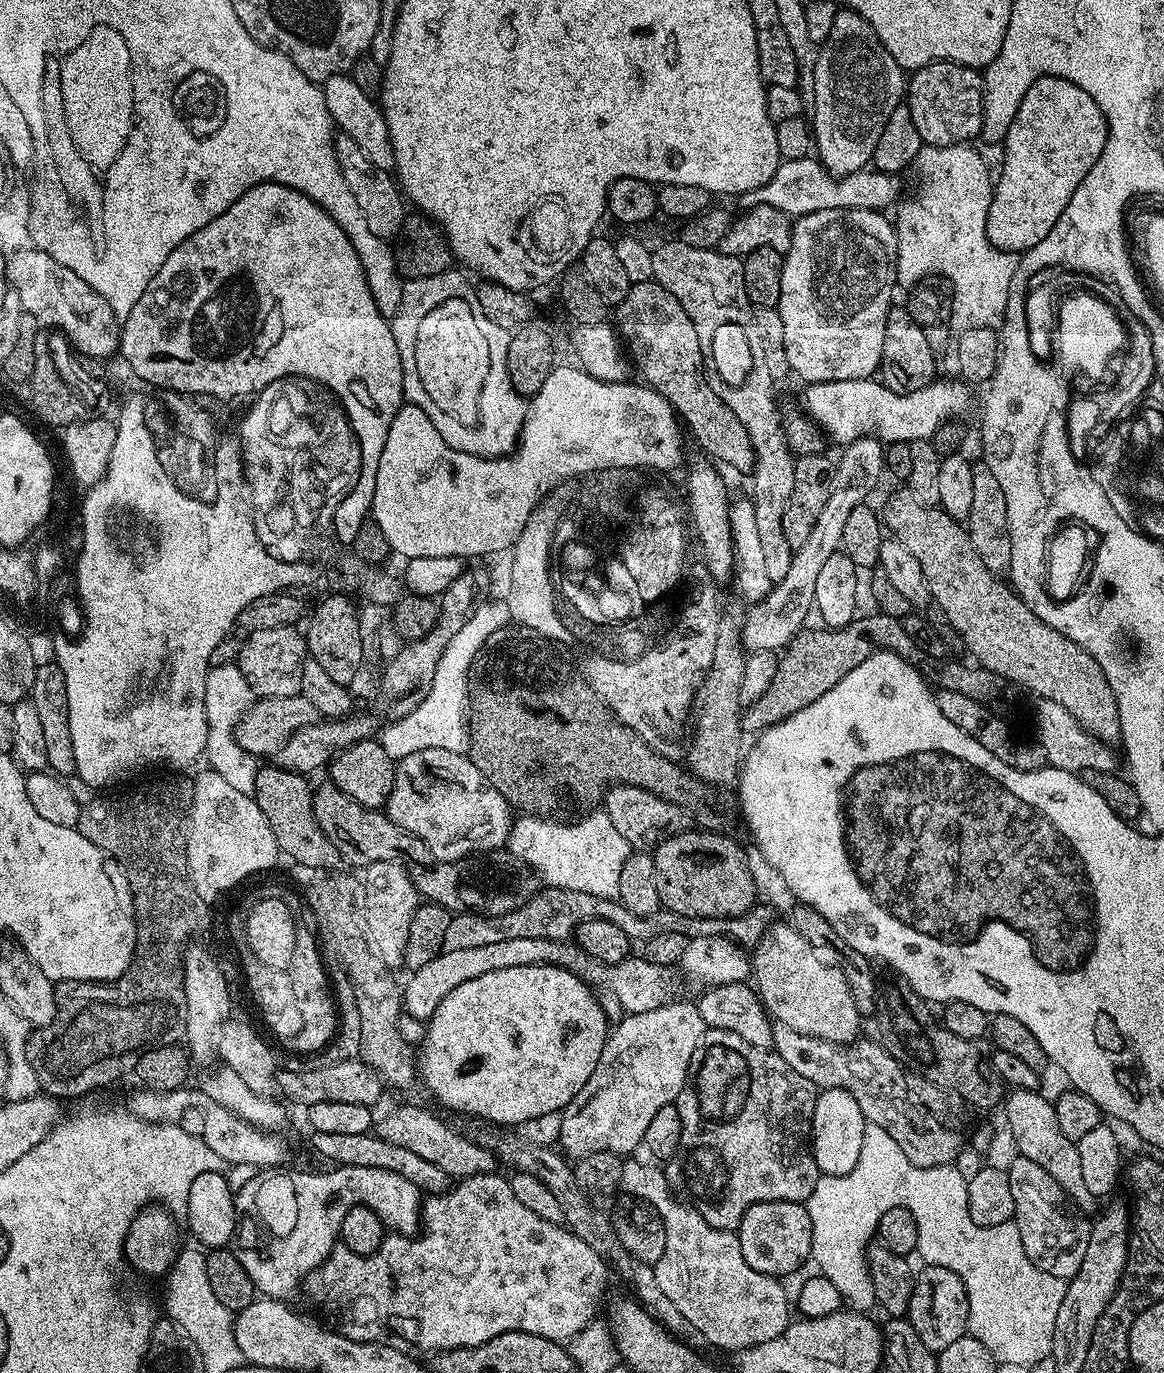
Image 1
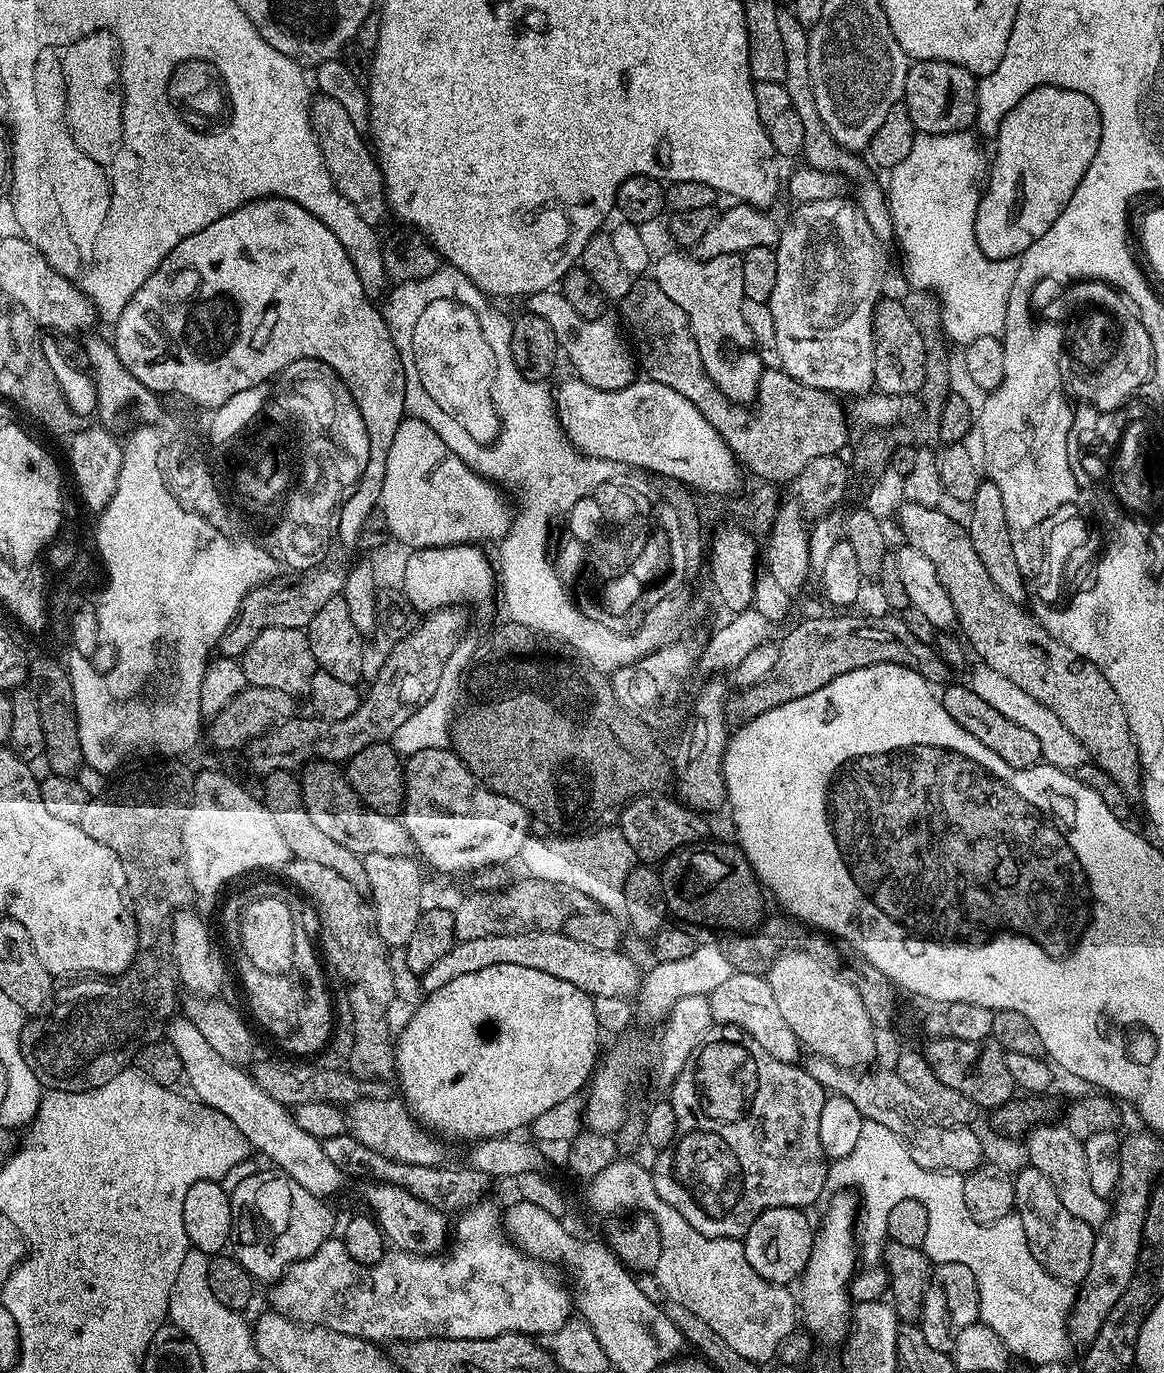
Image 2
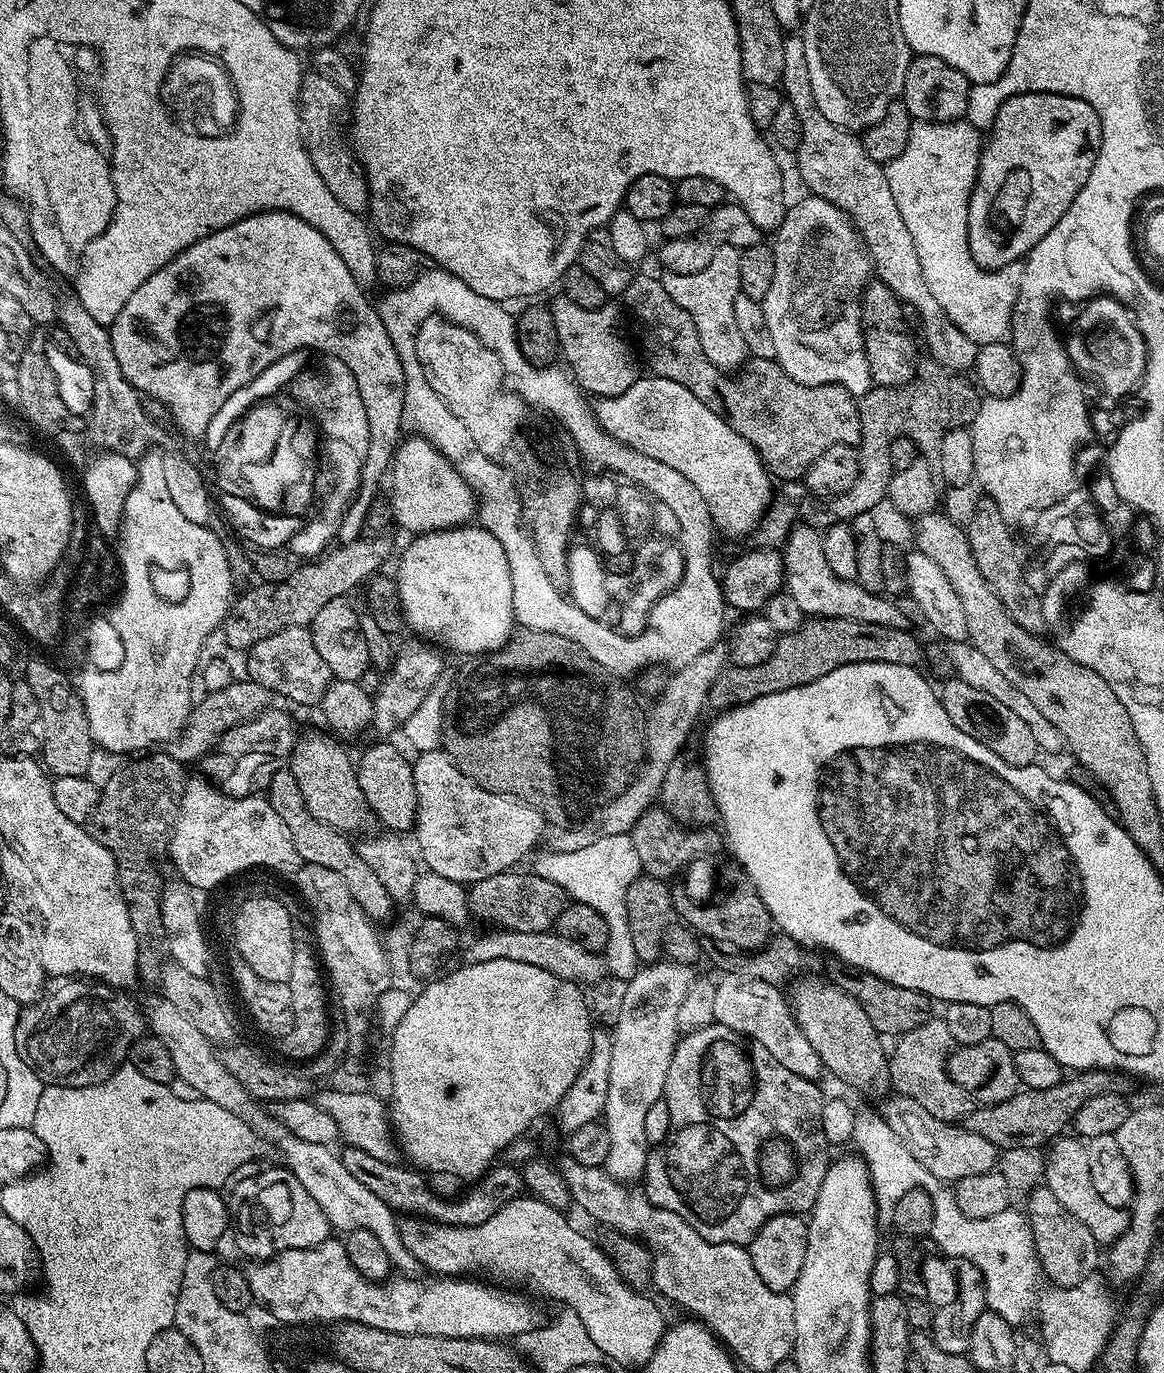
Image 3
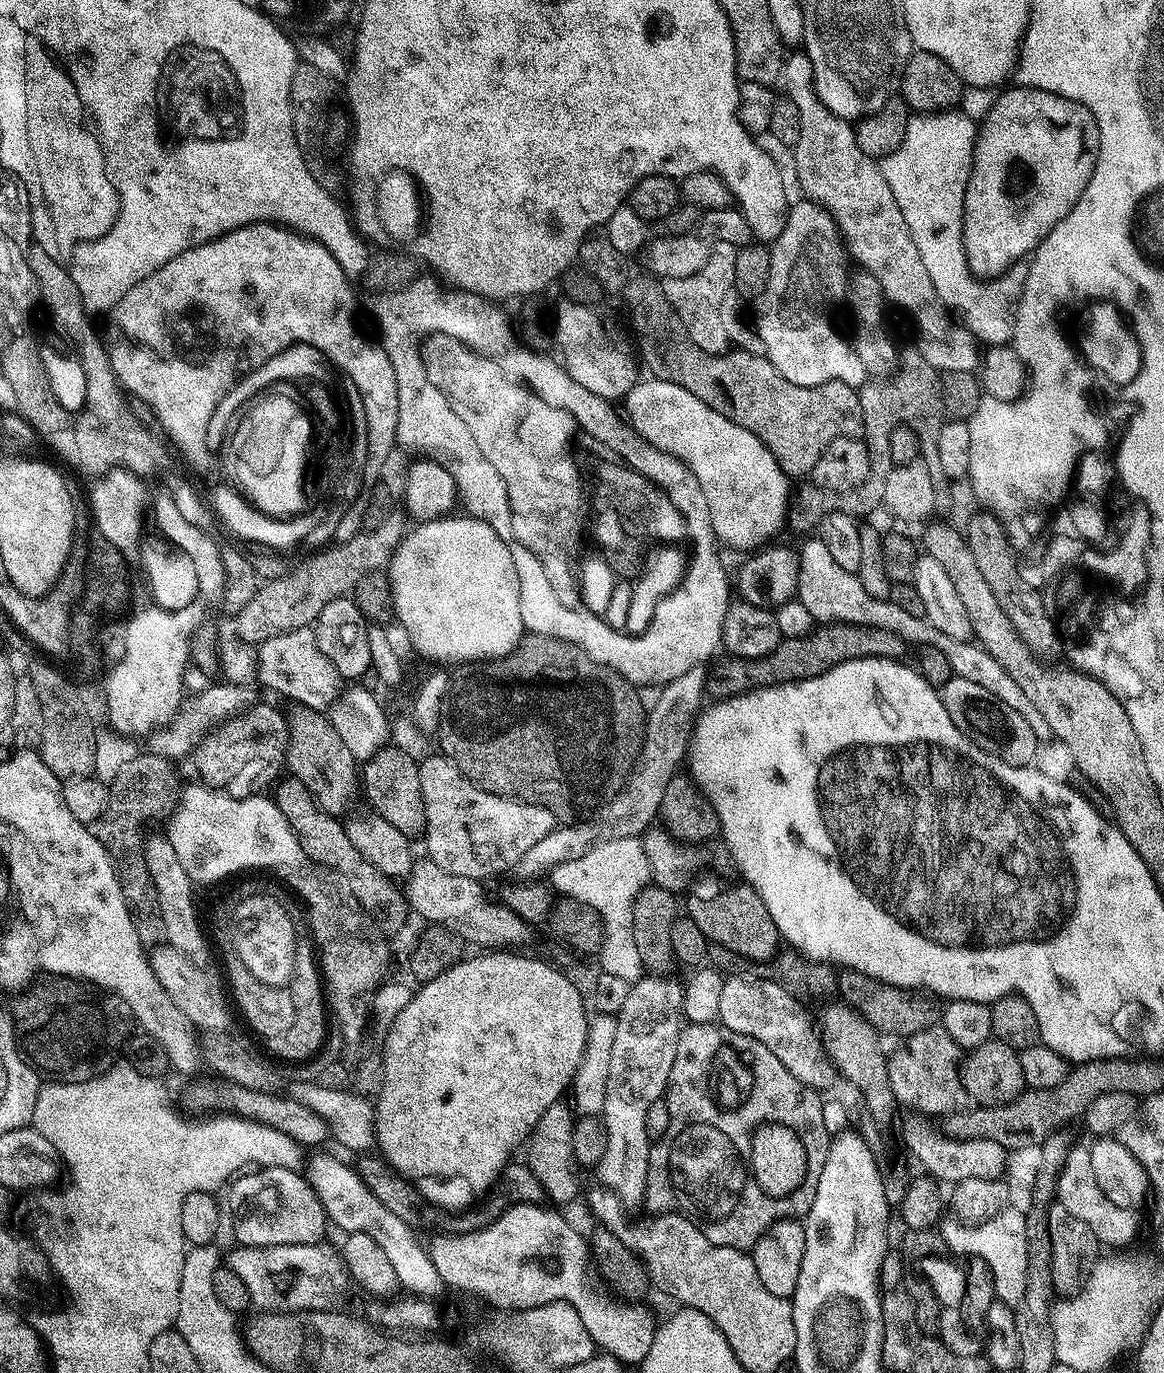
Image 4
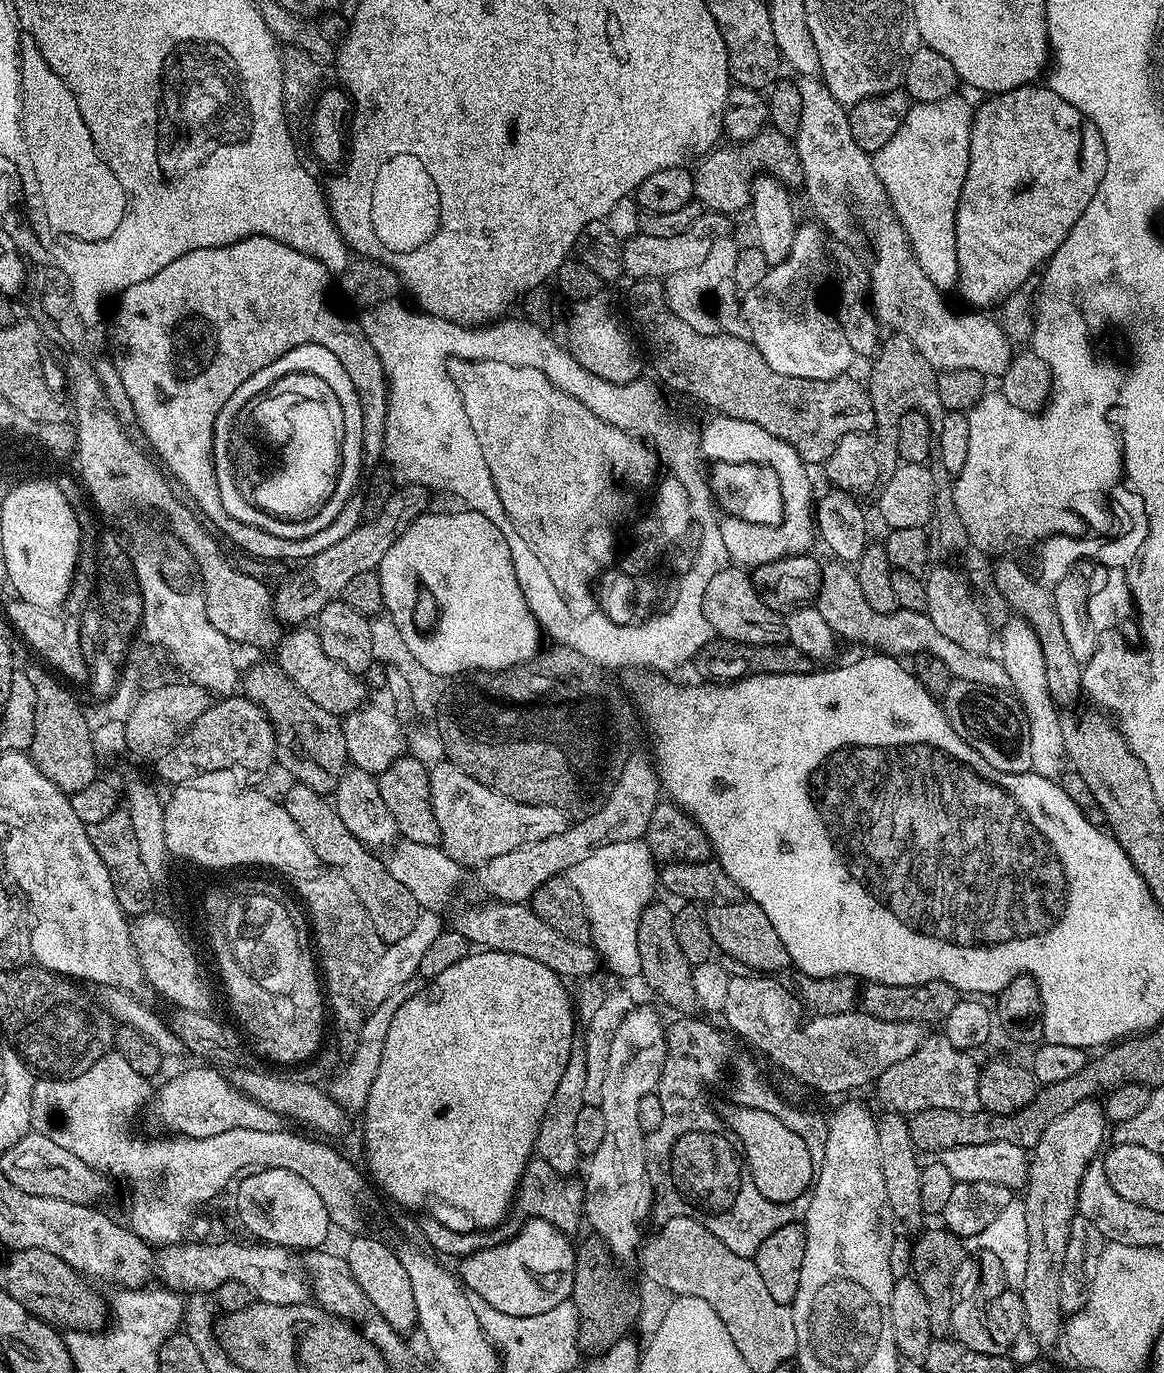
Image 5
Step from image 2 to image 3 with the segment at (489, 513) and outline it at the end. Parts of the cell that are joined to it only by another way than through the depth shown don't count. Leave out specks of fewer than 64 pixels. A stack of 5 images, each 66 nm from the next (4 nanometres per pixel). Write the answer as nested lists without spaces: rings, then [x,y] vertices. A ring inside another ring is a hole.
[[[413,442],[406,445],[406,451],[403,455],[402,466],[398,468],[398,488],[394,496],[394,508],[392,512],[398,523],[411,534],[423,534],[425,532],[440,532],[444,528],[456,528],[469,523],[474,514],[474,508],[477,504],[476,494],[472,487],[454,470],[450,461],[430,443],[419,444]]]

